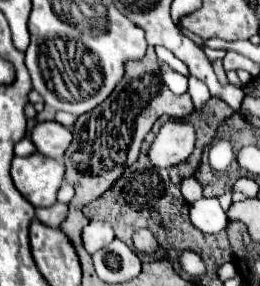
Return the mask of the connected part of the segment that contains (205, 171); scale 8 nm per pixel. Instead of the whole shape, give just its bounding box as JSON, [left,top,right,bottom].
[196,149,232,197]

